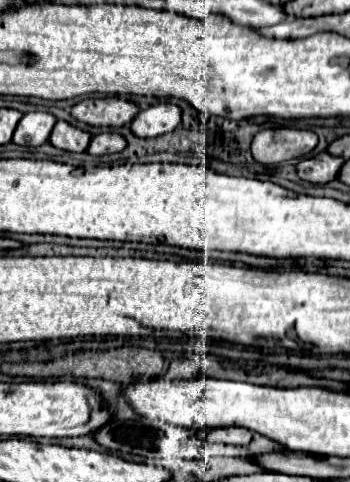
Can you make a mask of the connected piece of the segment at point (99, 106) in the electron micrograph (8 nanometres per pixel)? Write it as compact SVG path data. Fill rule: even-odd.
M106 96L106 98L86 98L72 108L72 116L88 126L110 126L120 128L138 114L138 106L130 100Z

